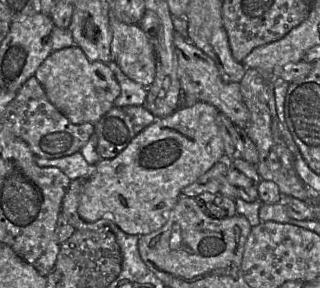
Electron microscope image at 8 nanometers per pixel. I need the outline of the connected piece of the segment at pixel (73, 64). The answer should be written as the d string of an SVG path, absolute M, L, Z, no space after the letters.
M71 46L64 49L60 49L57 51L52 51L49 56L39 65L39 67L36 69L34 77L39 81L39 83L42 85L47 98L49 101L64 115L66 116L69 121L73 124L80 125L84 123L91 123L95 124L105 113L107 113L110 109L114 107L114 101L116 98L120 95L121 89L119 86L119 83L112 72L112 70L109 68L109 66L106 63L100 62L100 61L92 61L90 60L83 50L78 46Z

